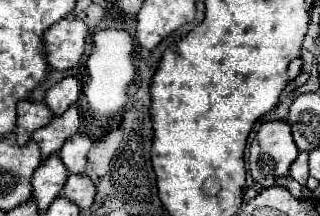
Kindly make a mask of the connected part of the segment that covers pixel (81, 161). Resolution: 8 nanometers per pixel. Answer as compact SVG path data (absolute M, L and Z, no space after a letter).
M78 133L78 135L70 137L70 141L66 141L66 145L62 145L58 155L70 173L82 175L86 169L86 155L88 155L90 147L92 147L92 139Z

